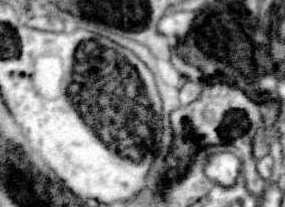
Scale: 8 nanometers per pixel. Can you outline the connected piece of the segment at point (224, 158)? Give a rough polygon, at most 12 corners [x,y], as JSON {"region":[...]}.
{"region":[[231,153],[213,155],[205,173],[213,183],[231,187],[241,161]]}

